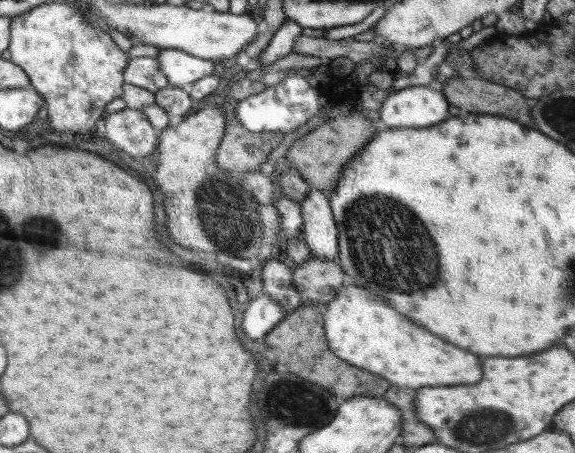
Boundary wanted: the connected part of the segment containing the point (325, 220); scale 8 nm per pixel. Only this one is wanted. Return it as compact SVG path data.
M311 190L300 203L303 217L300 233L310 248L311 256L338 260L339 230L329 205L329 195Z

